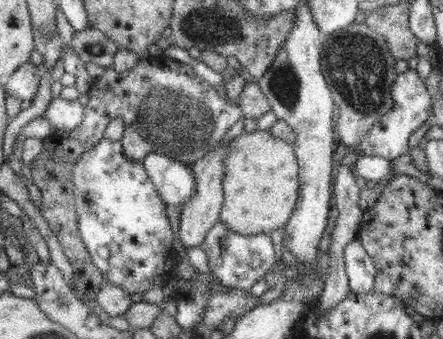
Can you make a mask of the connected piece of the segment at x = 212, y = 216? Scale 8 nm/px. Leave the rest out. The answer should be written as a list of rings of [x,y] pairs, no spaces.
[[[228,142],[226,146],[218,145],[202,158],[194,162],[192,172],[197,181],[196,193],[194,198],[184,204],[180,215],[180,226],[178,228],[178,238],[186,249],[201,246],[206,233],[219,221],[222,204],[224,204],[224,159],[227,150],[231,147]]]

